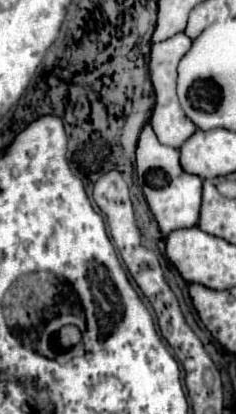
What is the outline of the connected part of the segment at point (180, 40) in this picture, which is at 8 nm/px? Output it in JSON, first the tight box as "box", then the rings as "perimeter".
{"box":[150,33,196,149],"perimeter":[[[178,33],[166,41],[154,43],[152,53],[150,53],[150,79],[152,79],[154,95],[156,95],[150,125],[160,143],[176,147],[176,149],[196,131],[196,125],[184,115],[184,111],[178,103],[178,97],[176,97],[176,67],[178,67],[178,61],[188,53],[190,47],[192,47],[192,39],[188,39],[184,33]]]}

